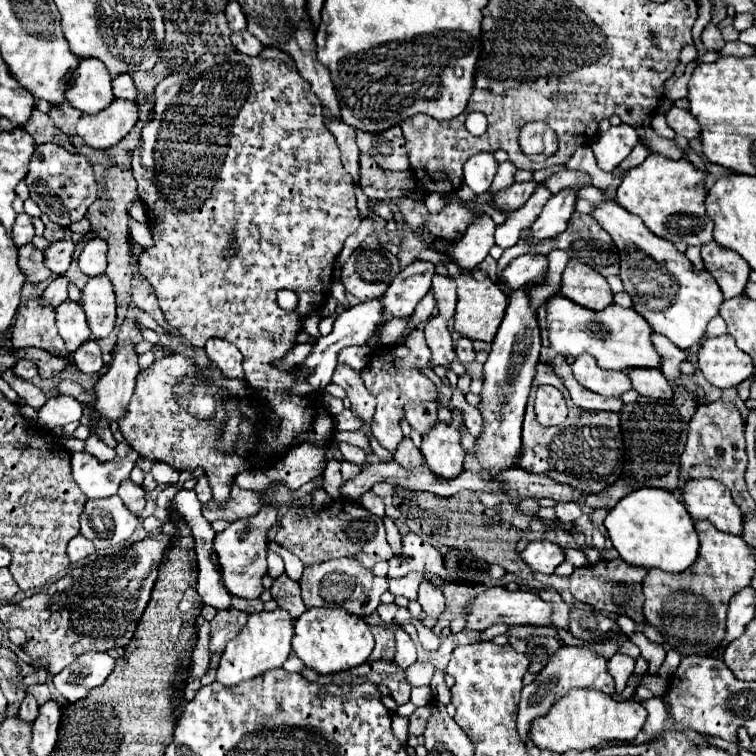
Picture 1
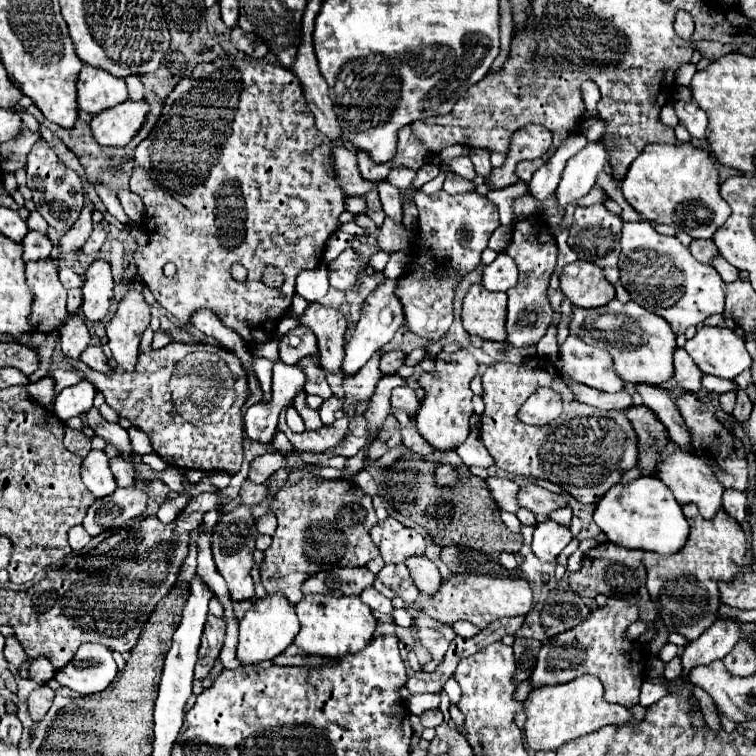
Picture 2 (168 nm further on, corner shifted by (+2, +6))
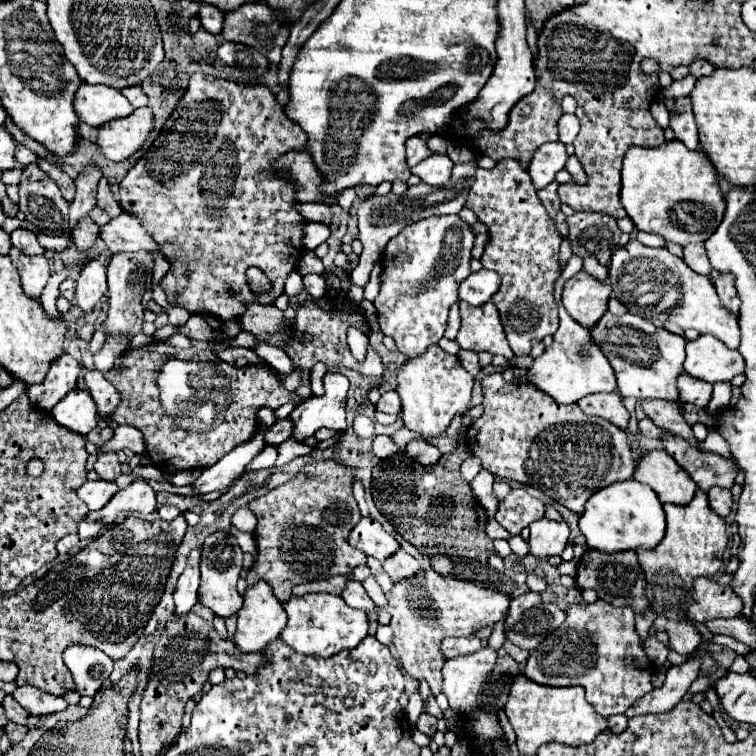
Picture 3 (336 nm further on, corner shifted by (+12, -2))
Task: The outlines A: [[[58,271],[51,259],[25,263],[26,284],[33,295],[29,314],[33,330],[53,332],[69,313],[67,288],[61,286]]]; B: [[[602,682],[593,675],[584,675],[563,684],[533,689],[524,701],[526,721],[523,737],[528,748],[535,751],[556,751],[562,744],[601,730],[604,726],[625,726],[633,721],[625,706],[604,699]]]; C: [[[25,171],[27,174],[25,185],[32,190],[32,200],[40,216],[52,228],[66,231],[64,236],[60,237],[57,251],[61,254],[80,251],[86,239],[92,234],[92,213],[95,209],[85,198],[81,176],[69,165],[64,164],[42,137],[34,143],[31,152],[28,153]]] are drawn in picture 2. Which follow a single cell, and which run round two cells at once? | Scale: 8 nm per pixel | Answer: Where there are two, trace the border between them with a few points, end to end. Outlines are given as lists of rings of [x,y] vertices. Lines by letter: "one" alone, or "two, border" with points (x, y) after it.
A: one
B: one
C: two, border (86, 200), (79, 215), (67, 231)

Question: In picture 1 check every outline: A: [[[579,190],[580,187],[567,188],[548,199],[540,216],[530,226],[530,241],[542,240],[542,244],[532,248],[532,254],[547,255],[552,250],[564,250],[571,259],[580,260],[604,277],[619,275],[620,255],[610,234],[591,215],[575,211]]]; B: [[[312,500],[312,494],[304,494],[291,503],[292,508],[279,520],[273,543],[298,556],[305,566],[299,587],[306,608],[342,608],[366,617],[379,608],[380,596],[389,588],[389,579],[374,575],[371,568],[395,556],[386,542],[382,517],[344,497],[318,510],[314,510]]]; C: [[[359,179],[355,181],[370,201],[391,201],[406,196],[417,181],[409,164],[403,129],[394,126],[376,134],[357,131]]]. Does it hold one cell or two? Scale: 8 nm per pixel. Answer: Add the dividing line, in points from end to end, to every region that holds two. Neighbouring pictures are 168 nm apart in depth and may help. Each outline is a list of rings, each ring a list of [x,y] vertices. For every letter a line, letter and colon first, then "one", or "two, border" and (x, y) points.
A: two, border (575, 211), (569, 218), (567, 226), (559, 234), (542, 240)
B: two, border (305, 567), (315, 563), (322, 563), (327, 559), (346, 556), (355, 557), (370, 569)
C: two, border (360, 153), (367, 154), (384, 170), (410, 170)

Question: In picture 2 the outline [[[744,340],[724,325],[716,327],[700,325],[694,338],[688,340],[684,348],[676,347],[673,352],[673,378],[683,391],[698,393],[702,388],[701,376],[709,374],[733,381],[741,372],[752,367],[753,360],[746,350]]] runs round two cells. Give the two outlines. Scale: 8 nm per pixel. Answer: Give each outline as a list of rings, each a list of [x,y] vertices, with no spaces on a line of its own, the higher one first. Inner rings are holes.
[[[702,324],[699,326],[694,338],[686,342],[684,350],[691,356],[703,374],[733,381],[741,372],[750,369],[753,364],[752,357],[746,350],[744,342],[733,330],[724,325],[720,324],[712,327]]]
[[[675,348],[673,352],[673,365],[673,378],[684,388],[683,391],[698,393],[703,388],[701,383],[703,373],[684,348]]]

